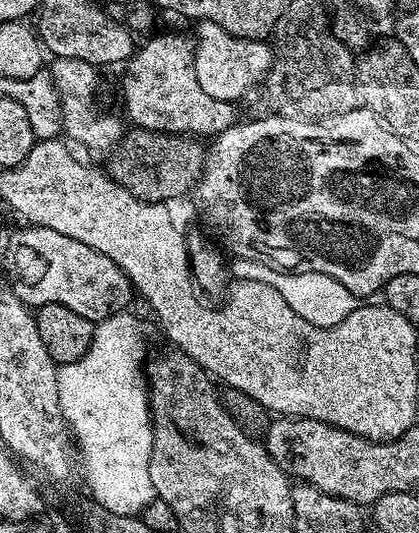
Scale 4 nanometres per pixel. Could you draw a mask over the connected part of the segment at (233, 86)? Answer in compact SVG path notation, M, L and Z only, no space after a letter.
M206 19L196 24L195 38L195 77L209 97L217 97L223 103L232 104L241 101L251 86L258 85L268 73L273 52L268 42L259 39L240 39L227 29L215 25Z

